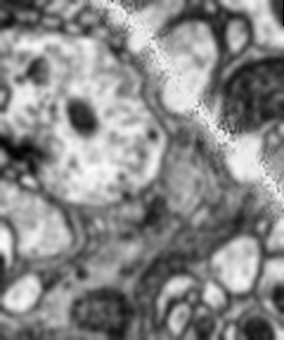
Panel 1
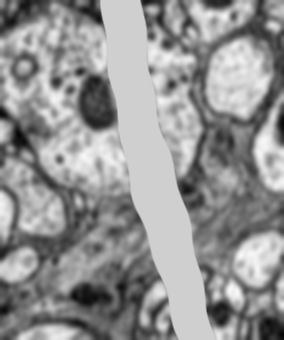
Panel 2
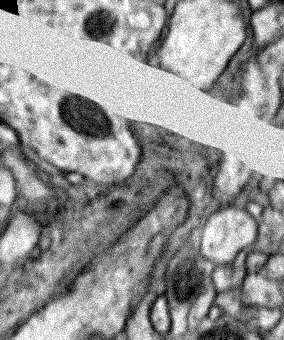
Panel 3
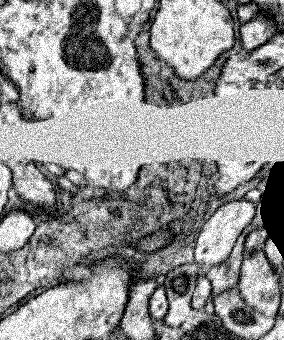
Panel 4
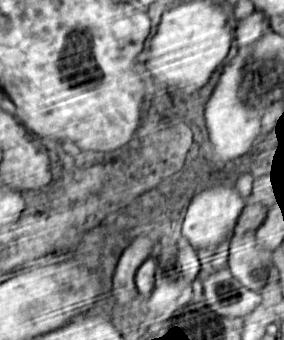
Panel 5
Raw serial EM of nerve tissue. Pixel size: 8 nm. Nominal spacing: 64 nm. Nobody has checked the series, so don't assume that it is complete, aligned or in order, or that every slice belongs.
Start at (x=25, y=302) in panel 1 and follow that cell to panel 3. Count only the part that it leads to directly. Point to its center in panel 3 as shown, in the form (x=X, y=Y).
(x=22, y=235)

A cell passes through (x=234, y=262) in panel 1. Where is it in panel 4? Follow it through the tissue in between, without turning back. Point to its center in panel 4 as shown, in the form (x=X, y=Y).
(x=218, y=239)

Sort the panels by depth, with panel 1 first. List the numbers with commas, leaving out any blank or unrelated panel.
1, 2, 5, 4, 3

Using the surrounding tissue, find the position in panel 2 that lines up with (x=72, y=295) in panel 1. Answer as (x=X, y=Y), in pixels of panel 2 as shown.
(x=64, y=278)

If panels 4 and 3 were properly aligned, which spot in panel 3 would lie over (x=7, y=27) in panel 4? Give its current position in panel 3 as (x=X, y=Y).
(x=6, y=85)

